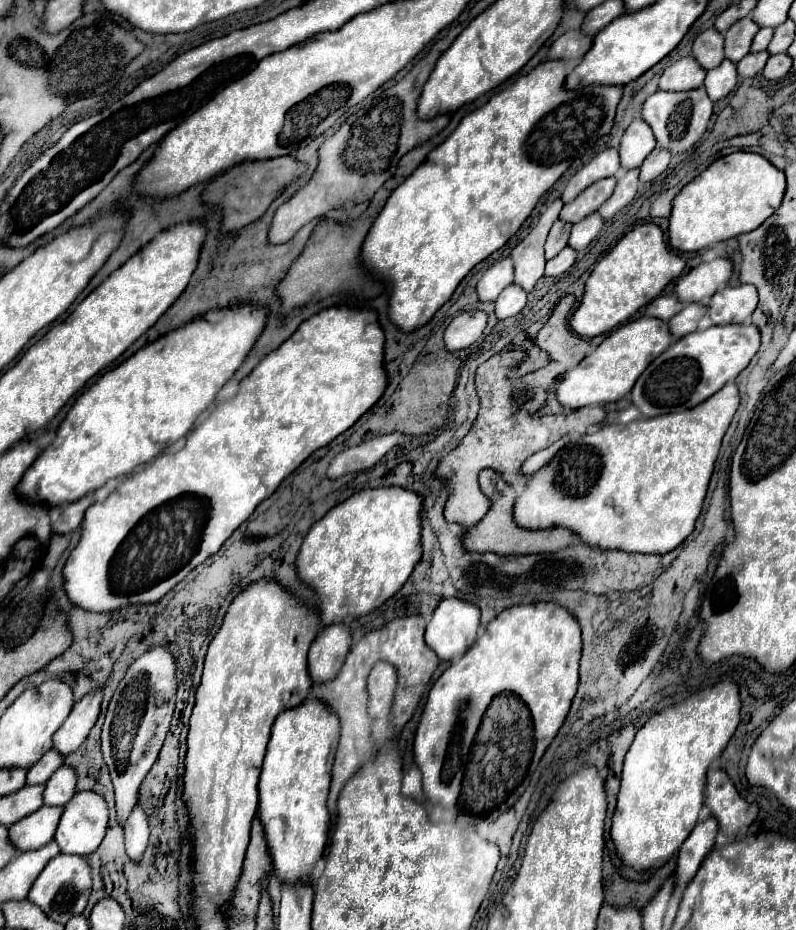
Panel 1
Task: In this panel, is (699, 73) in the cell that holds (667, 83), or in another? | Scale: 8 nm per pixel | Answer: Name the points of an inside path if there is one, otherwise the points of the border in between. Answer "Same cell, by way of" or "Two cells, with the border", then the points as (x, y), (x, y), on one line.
Same cell, by way of (683, 77)

